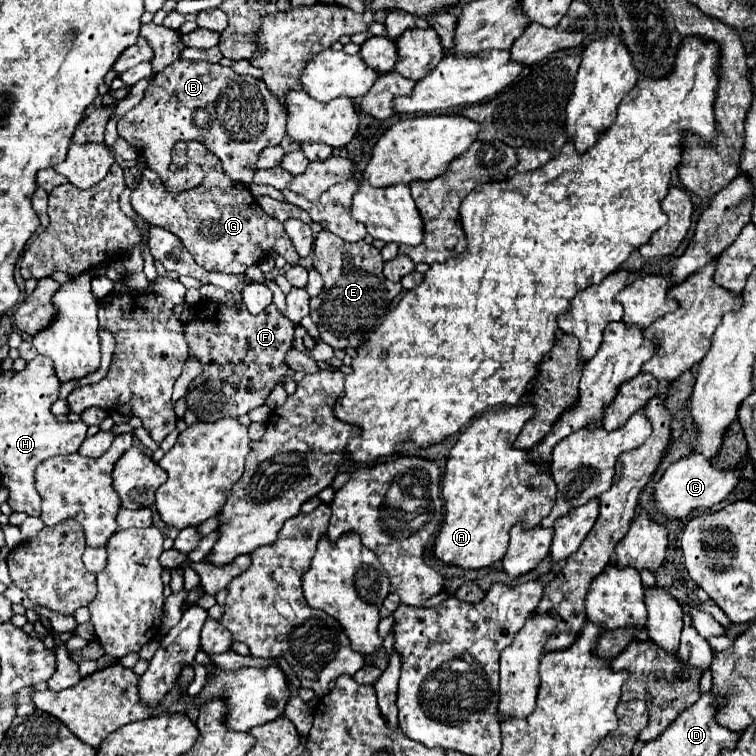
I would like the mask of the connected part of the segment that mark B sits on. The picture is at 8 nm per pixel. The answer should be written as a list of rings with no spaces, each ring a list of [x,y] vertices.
[[[179,59],[149,81],[139,105],[117,117],[117,131],[147,159],[147,167],[161,177],[169,173],[171,149],[177,141],[199,141],[219,157],[223,171],[233,181],[249,185],[253,183],[259,153],[269,145],[281,143],[285,123],[287,115],[261,79],[237,75],[231,67],[221,67],[219,63]]]

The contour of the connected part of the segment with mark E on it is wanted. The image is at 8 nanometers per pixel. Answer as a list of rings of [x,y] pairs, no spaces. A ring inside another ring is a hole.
[[[327,229],[317,235],[313,267],[321,273],[325,285],[321,295],[311,299],[309,317],[319,327],[321,339],[333,349],[359,347],[365,335],[385,319],[393,299],[403,291],[401,283],[383,277],[383,259],[373,245],[367,245],[365,241],[347,243]]]

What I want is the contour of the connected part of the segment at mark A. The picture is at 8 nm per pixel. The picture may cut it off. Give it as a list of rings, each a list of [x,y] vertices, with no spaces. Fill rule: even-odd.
[[[531,405],[521,407],[505,407],[505,409],[489,409],[479,419],[475,419],[457,439],[451,449],[441,481],[441,495],[445,499],[445,521],[435,537],[431,555],[445,565],[455,565],[461,569],[485,569],[493,563],[501,561],[509,543],[509,529],[515,523],[521,527],[537,527],[545,515],[549,515],[555,499],[555,483],[547,469],[533,465],[527,459],[527,451],[515,449],[513,443],[521,433],[525,421],[533,417]]]

